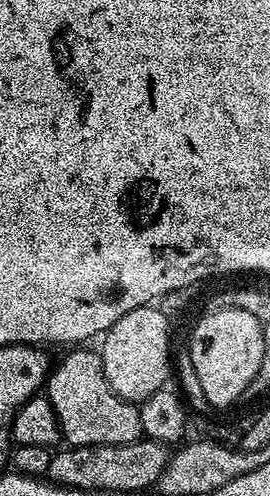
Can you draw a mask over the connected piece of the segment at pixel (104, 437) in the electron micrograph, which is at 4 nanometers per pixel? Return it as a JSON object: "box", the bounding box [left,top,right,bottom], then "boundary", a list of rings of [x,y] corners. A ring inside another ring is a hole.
{"box":[44,346,143,446],"boundary":[[[78,346],[62,361],[55,363],[46,377],[44,395],[50,399],[52,410],[56,410],[62,440],[70,446],[89,444],[127,444],[143,439],[142,423],[138,408],[120,398],[108,386],[104,378],[104,362],[97,351],[90,346]]]}

